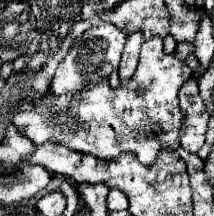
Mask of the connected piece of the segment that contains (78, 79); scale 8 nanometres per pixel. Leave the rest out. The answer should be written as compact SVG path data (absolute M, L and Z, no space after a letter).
M97 24L95 28L89 28L83 36L79 36L73 42L71 50L61 60L61 64L53 76L53 82L51 82L51 92L55 96L75 94L75 92L85 90L85 86L83 86L85 80L97 80L99 82L101 78L107 78L113 72L113 68L119 66L127 36L129 34L121 32L121 28L115 28L115 24Z

